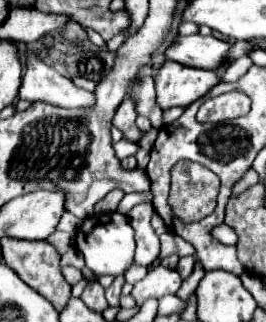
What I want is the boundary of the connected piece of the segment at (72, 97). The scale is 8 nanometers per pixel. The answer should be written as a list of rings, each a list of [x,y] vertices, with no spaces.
[[[37,49],[25,51],[25,75],[19,97],[29,101],[45,101],[67,109],[93,107],[93,93],[75,87],[71,79],[49,67],[39,57]]]

